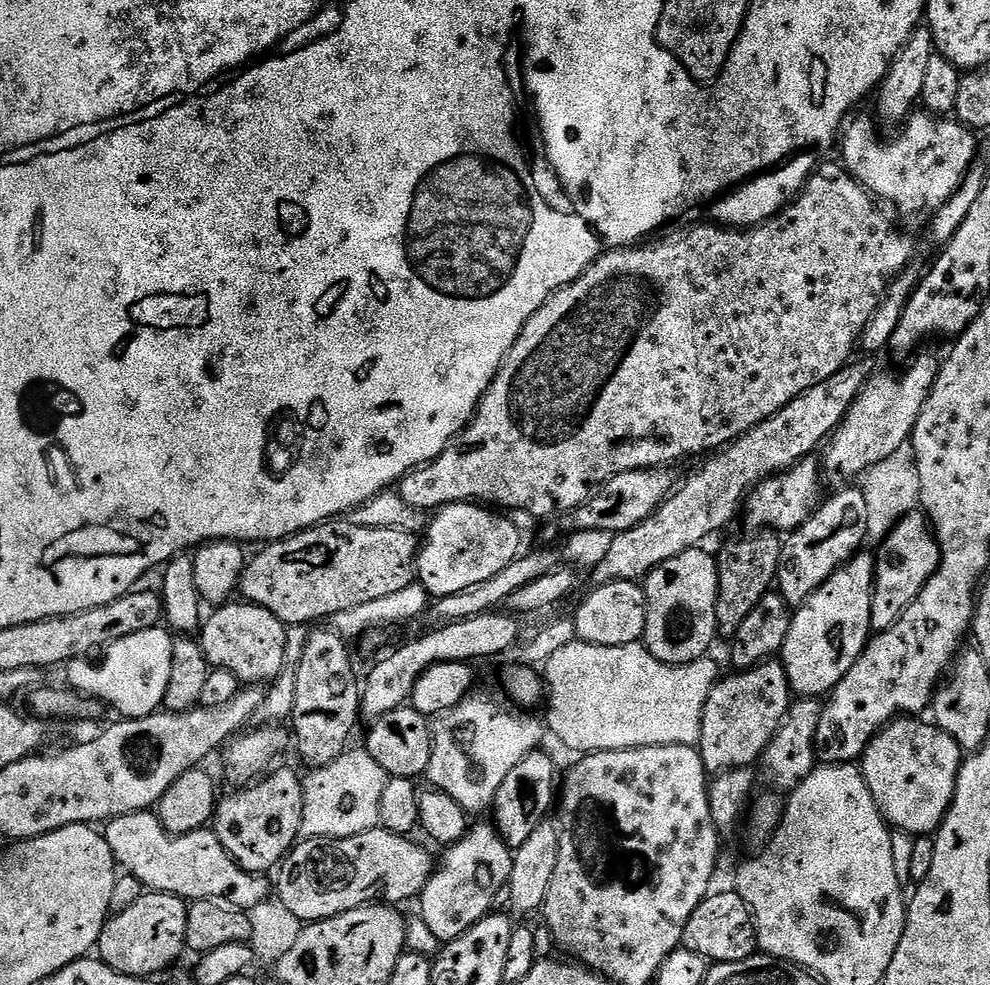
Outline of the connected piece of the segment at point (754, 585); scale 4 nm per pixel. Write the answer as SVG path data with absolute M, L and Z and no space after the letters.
M760 534L757 540L732 540L718 553L720 591L715 597L715 622L721 633L735 637L744 621L773 587L772 579L780 568L780 540L776 534Z

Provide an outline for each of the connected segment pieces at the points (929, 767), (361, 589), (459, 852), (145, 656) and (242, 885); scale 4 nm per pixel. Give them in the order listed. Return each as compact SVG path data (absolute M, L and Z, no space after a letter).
M916 728L908 740L908 748L898 749L893 756L884 756L884 739L883 735L876 736L864 751L864 780L893 829L916 838L928 836L943 825L956 799L956 780L962 763L960 743L941 728Z
M329 522L317 528L308 528L305 532L287 540L279 540L261 547L256 557L247 561L243 580L239 586L239 595L249 605L260 605L277 616L283 624L312 624L315 620L326 621L339 612L374 602L397 594L404 587L414 583L414 569L417 567L417 555L412 553L411 532L402 528L370 528L355 522Z
M490 823L480 824L465 840L460 840L444 856L444 873L437 875L418 898L420 912L424 915L424 924L436 940L449 942L464 936L473 926L493 911L492 903L500 891L509 887L512 879L513 849L509 848L500 833Z
M167 627L151 628L130 638L107 645L105 656L100 662L90 658L72 660L64 672L68 674L67 683L73 691L91 696L109 707L114 706L124 718L150 716L161 711L168 687L172 684L172 668L177 663L173 633Z
M155 811L132 812L107 821L102 835L116 856L116 863L152 892L167 892L185 902L218 900L253 910L268 896L265 877L253 874L237 864L224 848L215 831L201 830L173 835Z

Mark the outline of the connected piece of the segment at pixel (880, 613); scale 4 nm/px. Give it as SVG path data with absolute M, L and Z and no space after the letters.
M915 510L897 521L885 541L879 545L877 552L872 627L875 631L881 632L891 628L905 609L920 596L920 592L939 568L943 552L936 540L931 519L922 510Z

